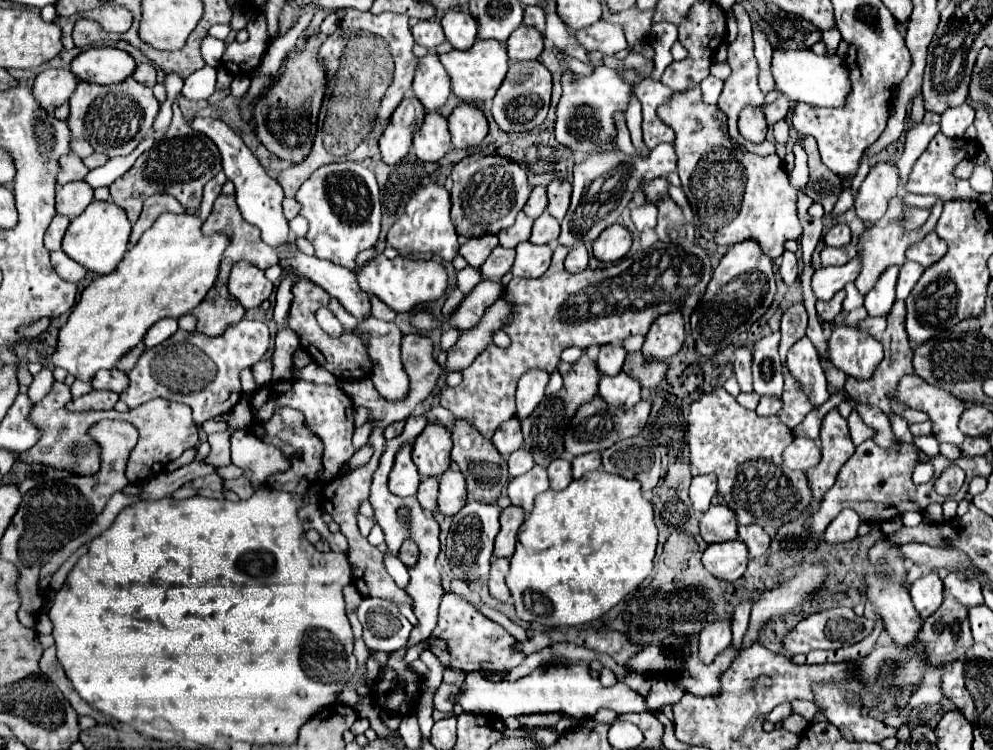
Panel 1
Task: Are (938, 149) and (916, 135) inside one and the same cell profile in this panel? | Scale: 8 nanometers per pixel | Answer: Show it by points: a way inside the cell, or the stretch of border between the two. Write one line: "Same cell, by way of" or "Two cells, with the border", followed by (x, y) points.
Two cells, with the border (903, 188), (907, 183), (911, 168), (914, 166), (917, 158), (923, 153), (923, 150), (926, 150), (929, 142), (940, 132)

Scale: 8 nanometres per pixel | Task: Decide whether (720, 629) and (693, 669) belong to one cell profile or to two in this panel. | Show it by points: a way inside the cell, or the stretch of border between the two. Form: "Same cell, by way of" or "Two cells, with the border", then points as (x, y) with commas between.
Two cells, with the border (698, 636), (698, 655), (703, 664), (711, 664), (719, 654), (723, 653), (724, 649), (731, 646)

